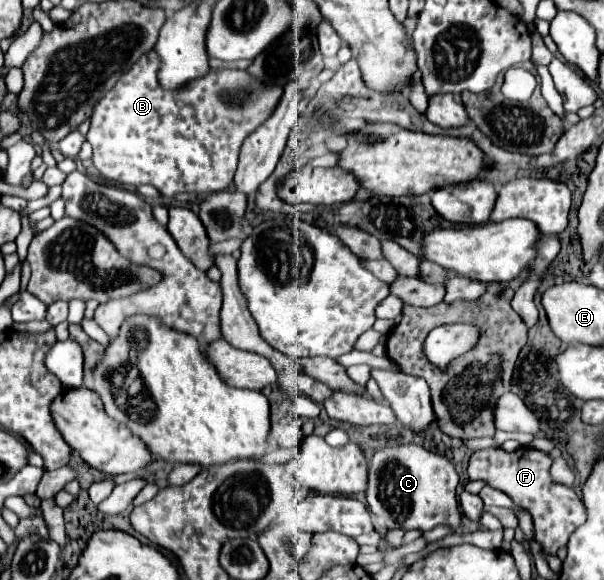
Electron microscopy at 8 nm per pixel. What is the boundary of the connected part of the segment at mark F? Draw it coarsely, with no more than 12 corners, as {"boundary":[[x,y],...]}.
{"boundary":[[481,449],[469,479],[533,515],[555,555],[585,521],[579,495],[551,481],[537,449]]}

